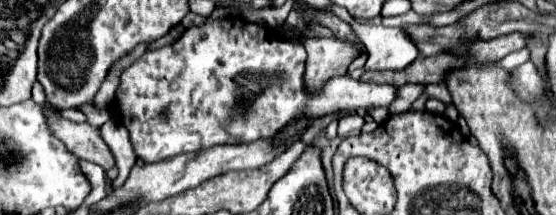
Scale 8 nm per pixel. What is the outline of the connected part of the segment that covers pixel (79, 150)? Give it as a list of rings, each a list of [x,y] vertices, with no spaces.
[[[48,103],[42,105],[42,113],[46,117],[46,125],[54,137],[58,137],[68,151],[72,151],[78,159],[86,159],[102,165],[104,169],[114,167],[114,157],[106,143],[100,137],[100,131],[90,127],[88,123],[74,123],[64,119],[58,111],[50,109]]]

